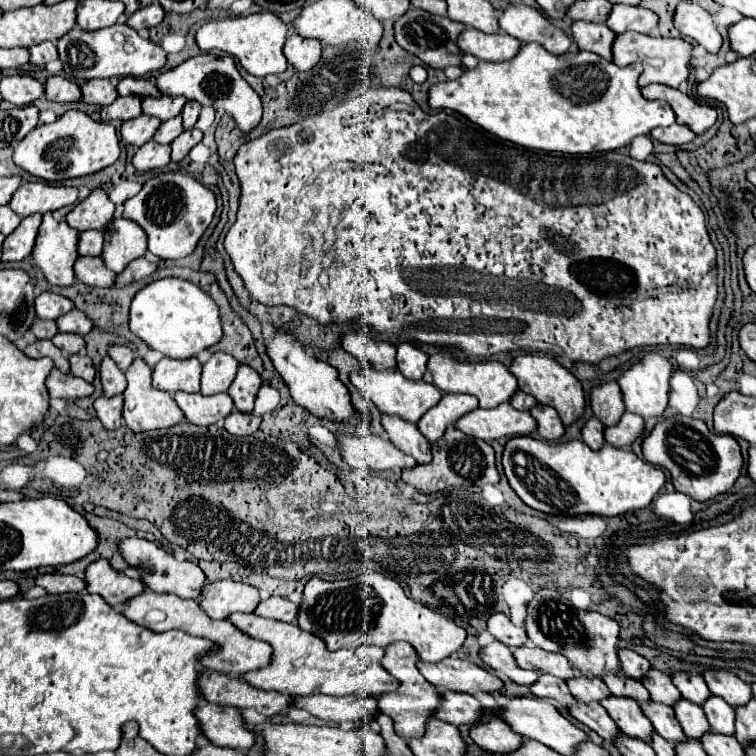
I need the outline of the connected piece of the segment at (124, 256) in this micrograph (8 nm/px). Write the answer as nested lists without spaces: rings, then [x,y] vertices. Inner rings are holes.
[[[114,218],[112,230],[108,234],[110,242],[106,242],[102,260],[116,274],[124,272],[132,260],[144,256],[148,250],[146,232],[142,232],[142,228],[138,228],[138,224],[132,220]]]

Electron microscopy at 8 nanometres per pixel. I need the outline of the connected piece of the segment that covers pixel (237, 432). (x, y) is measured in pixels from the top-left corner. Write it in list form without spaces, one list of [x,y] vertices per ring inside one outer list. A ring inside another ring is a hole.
[[[234,410],[224,420],[224,428],[234,436],[250,436],[260,428],[260,418],[254,414],[242,414],[242,412]]]

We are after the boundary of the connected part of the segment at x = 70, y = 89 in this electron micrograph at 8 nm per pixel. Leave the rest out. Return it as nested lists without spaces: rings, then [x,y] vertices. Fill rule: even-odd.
[[[50,76],[46,80],[44,92],[46,92],[46,98],[52,102],[70,102],[72,104],[82,98],[78,84],[68,78],[62,78],[62,76]]]

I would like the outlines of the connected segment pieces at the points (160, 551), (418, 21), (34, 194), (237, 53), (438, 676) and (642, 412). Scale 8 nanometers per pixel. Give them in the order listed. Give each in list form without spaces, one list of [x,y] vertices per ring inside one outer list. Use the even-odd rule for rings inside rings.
[[[142,538],[118,540],[118,550],[120,550],[122,558],[128,562],[130,568],[140,570],[140,580],[146,584],[148,590],[154,590],[154,592],[170,592],[170,594],[176,594],[180,598],[198,600],[198,596],[202,592],[202,584],[206,582],[206,576],[204,576],[204,572],[196,564],[192,564],[188,560],[176,560],[164,548],[156,546],[150,540],[142,540]]]
[[[410,8],[394,22],[394,36],[396,42],[410,54],[418,56],[424,64],[432,68],[446,68],[446,66],[460,66],[460,50],[456,46],[458,34],[464,30],[464,24],[458,24],[446,16],[434,16],[416,8]]]
[[[24,182],[10,200],[10,208],[22,218],[30,214],[54,212],[62,206],[70,206],[78,200],[78,188],[54,186],[46,182]]]
[[[260,12],[240,18],[222,18],[210,20],[196,32],[196,44],[202,52],[208,50],[222,50],[242,64],[242,68],[252,76],[268,76],[268,74],[282,74],[288,66],[286,56],[282,54],[286,42],[288,26],[272,12]]]
[[[448,656],[440,662],[418,662],[420,674],[438,690],[468,692],[472,688],[488,692],[488,672],[470,660]]]
[[[648,352],[642,360],[632,364],[618,378],[626,410],[642,418],[662,416],[668,406],[672,370],[672,364],[656,352]]]

